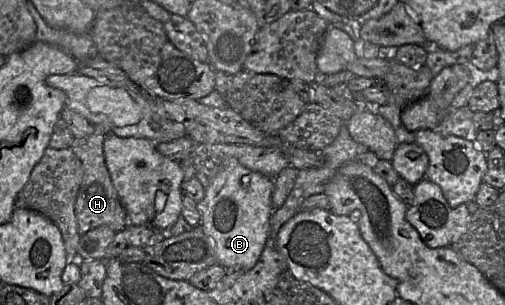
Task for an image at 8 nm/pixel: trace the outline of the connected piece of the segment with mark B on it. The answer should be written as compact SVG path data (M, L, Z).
M227 159L220 171L205 189L204 197L197 203L203 232L213 243L217 264L226 271L247 271L252 269L265 245L273 214L272 192L274 179L241 165L237 159Z

